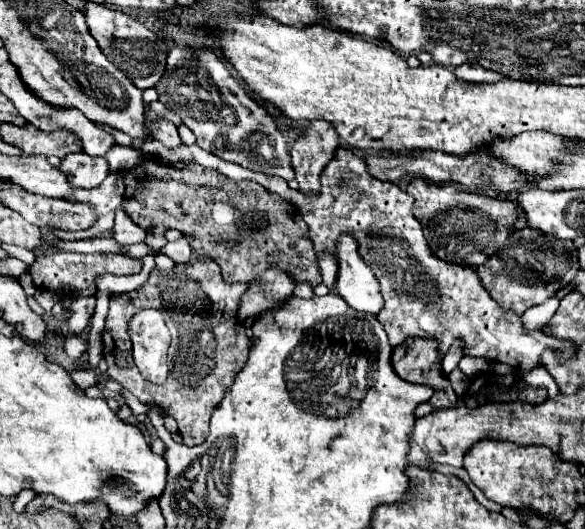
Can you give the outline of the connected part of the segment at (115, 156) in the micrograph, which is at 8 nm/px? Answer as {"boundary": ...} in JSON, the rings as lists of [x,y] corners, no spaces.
{"boundary":[[[114,145],[114,149],[110,149],[110,153],[106,153],[106,161],[110,163],[110,171],[131,169],[132,165],[140,163],[138,159],[140,159],[140,153],[132,155],[132,149],[120,147],[120,145]]]}

